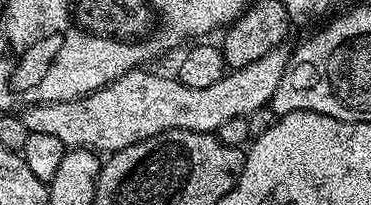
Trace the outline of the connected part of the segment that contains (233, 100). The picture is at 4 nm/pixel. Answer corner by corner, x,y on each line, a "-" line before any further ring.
286,46
269,49
265,57
244,67
228,70
221,81
205,85
205,89
193,89
175,77
162,79
147,71
151,69
136,69
79,99
33,103
22,108
21,118
29,133
45,133
59,138
69,149
86,149
96,153
114,153
137,141
145,141
162,131
173,129
215,133
221,125
225,125
225,121
246,119
257,109
268,106
273,93
277,93
277,85
290,60
291,51

